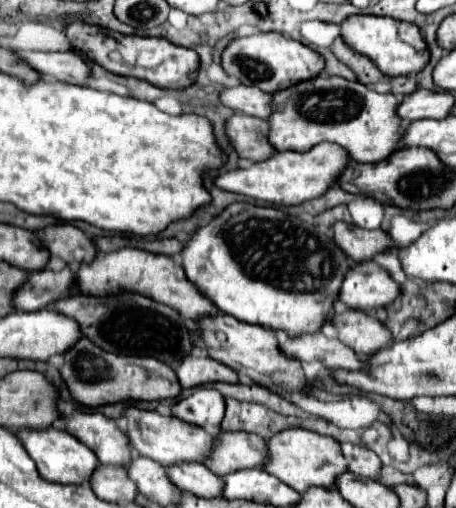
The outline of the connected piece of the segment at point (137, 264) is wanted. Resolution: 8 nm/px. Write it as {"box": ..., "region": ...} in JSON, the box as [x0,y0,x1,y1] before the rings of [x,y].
{"box":[74,248,218,320],"region":[[[120,248],[108,254],[96,252],[92,262],[82,262],[74,266],[74,284],[82,294],[90,294],[90,296],[104,296],[120,288],[132,290],[174,308],[176,312],[180,312],[190,320],[204,314],[214,314],[214,312],[218,314],[218,308],[210,304],[210,300],[202,296],[194,284],[190,284],[190,280],[186,280],[186,274],[176,260],[162,254],[150,254],[138,248]]]}

